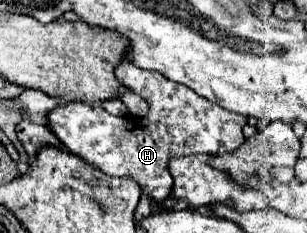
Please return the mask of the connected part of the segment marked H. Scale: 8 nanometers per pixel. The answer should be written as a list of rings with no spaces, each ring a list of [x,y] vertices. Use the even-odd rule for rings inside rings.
[[[126,59],[116,67],[116,79],[148,103],[146,117],[114,117],[96,105],[80,101],[58,105],[46,117],[46,127],[72,155],[94,165],[108,177],[130,177],[140,185],[144,195],[162,203],[172,193],[172,175],[168,171],[168,159],[172,155],[232,153],[242,145],[244,115],[226,111],[190,87],[166,79],[162,73],[140,69]]]

